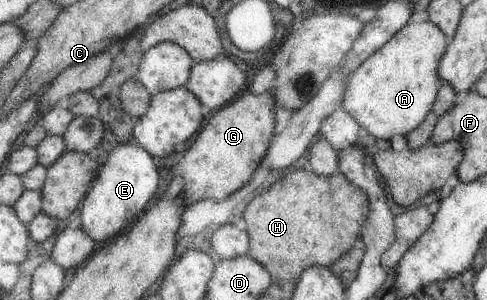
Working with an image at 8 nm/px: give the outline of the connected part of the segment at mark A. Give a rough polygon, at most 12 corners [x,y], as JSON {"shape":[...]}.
{"shape":[[409,21],[348,75],[339,109],[407,135],[442,84],[448,42]]}

